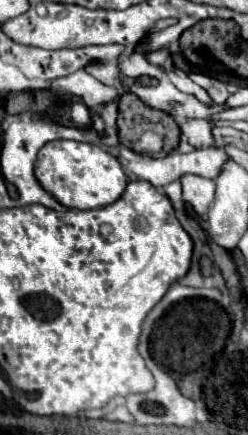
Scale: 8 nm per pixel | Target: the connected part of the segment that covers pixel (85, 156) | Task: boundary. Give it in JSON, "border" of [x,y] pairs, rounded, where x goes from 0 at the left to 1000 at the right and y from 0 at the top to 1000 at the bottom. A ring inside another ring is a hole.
{"border":[[[198,324],[149,361],[141,407],[157,425],[278,480],[399,480],[464,467],[512,425],[488,375],[391,333],[319,324]]]}

